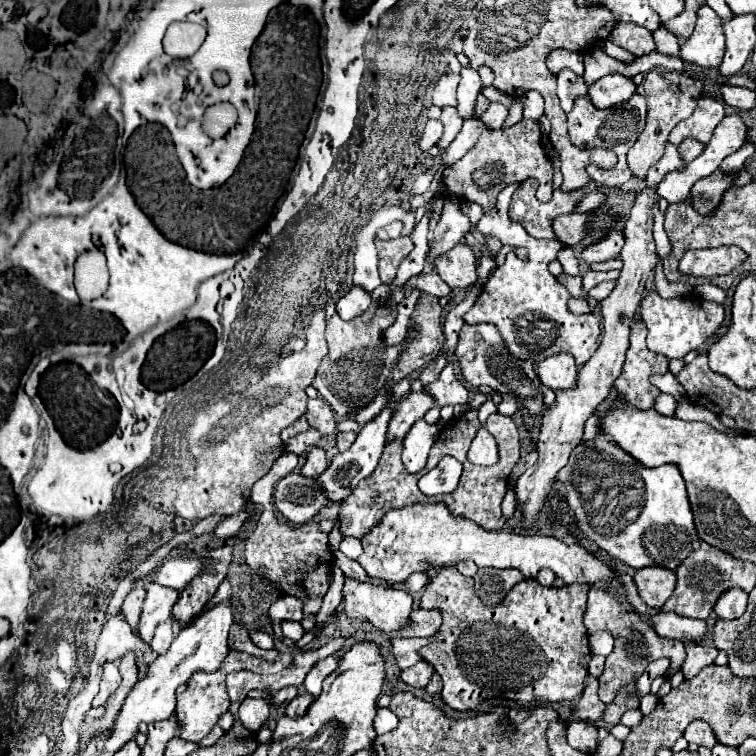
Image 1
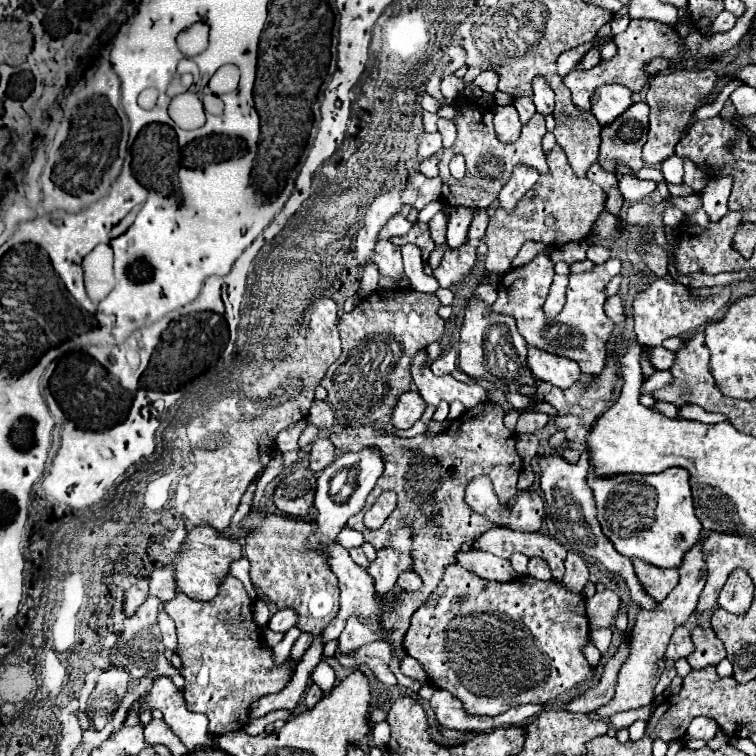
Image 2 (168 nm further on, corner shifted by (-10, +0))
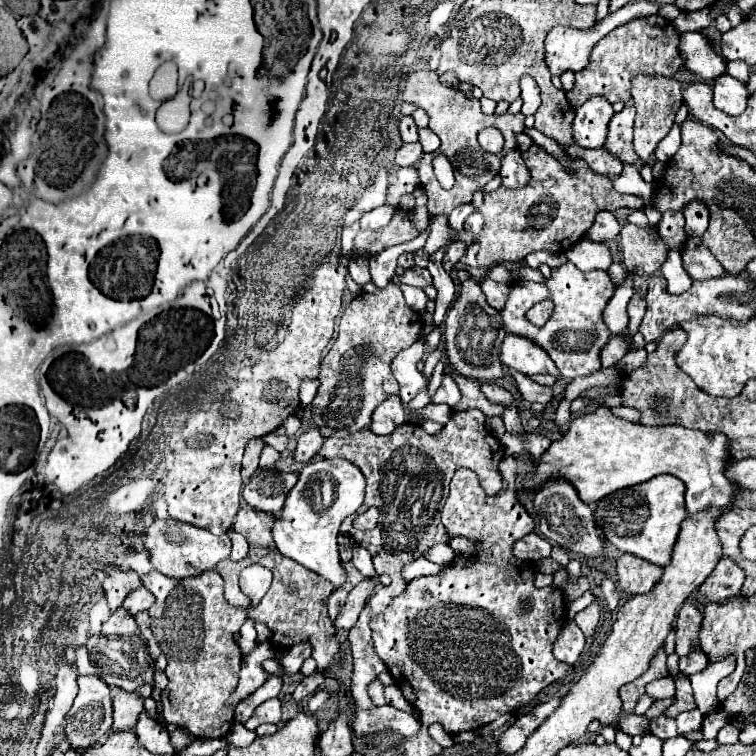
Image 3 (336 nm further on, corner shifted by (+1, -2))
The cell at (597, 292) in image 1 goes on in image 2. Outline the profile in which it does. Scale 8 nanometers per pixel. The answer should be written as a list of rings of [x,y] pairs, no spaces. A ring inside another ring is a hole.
[[[666,278],[656,280],[650,284],[644,292],[638,292],[634,296],[634,332],[638,338],[638,344],[642,346],[662,346],[664,340],[680,336],[692,336],[696,334],[702,324],[708,324],[720,310],[726,308],[730,300],[730,290],[726,286],[714,286],[714,288],[690,288],[676,282],[670,282]]]

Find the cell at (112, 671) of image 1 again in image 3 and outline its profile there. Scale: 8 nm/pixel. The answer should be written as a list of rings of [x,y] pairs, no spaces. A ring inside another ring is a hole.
[[[79,676],[77,684],[79,684],[79,692],[75,696],[75,702],[73,702],[71,710],[65,716],[63,728],[65,728],[65,738],[69,740],[71,748],[87,750],[87,748],[95,746],[101,738],[105,738],[109,734],[111,726],[113,726],[111,690],[99,676]]]

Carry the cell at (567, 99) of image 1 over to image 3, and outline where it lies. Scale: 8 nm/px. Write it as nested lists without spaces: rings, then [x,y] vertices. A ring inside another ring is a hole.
[[[655,14],[641,20],[631,20],[607,36],[603,36],[593,52],[591,62],[585,70],[575,74],[575,88],[567,94],[567,100],[573,108],[579,108],[593,96],[603,96],[611,104],[629,102],[631,98],[631,78],[637,74],[661,74],[673,76],[683,66],[683,58],[679,54],[679,32],[673,22]]]

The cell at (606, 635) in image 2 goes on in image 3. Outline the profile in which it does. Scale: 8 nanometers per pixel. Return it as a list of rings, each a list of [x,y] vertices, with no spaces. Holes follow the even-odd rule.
[[[593,602],[575,616],[575,622],[583,630],[585,636],[593,636],[595,628],[597,628],[597,622],[599,622],[599,616],[601,616],[601,606],[597,602]]]

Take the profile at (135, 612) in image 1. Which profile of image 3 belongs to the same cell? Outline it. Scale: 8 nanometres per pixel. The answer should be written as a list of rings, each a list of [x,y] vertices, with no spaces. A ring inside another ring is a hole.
[[[107,566],[105,574],[107,576],[103,580],[103,590],[105,596],[109,598],[109,606],[117,610],[125,600],[125,596],[141,586],[141,580],[135,570],[119,570],[115,566]]]

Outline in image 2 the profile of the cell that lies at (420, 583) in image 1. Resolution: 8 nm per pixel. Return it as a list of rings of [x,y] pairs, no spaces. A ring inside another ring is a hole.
[[[404,572],[404,574],[400,574],[398,584],[402,590],[418,590],[422,586],[422,580],[418,576],[414,576],[414,572]]]

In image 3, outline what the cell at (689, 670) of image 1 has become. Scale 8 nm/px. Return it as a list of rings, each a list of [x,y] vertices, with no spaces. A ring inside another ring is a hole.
[[[697,650],[691,656],[685,656],[679,660],[679,670],[683,674],[697,674],[697,672],[705,670],[705,666],[707,666],[707,656],[703,650]]]

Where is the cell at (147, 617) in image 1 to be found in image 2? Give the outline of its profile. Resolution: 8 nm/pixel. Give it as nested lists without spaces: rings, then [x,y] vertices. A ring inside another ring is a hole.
[[[148,596],[146,602],[138,608],[138,612],[132,618],[124,620],[124,630],[120,632],[120,638],[126,640],[126,646],[122,650],[118,650],[118,654],[110,656],[110,662],[114,666],[122,666],[124,670],[128,670],[134,678],[142,678],[142,676],[172,676],[174,684],[182,690],[184,688],[184,678],[178,674],[178,670],[166,660],[164,656],[164,644],[158,632],[158,612],[164,608],[164,604],[156,598],[156,596]]]

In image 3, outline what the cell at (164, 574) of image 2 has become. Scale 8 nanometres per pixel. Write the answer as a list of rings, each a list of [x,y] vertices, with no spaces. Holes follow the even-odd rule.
[[[139,586],[137,590],[133,590],[121,604],[121,608],[125,608],[131,616],[135,616],[141,610],[147,610],[153,604],[153,596],[145,590],[145,586]]]

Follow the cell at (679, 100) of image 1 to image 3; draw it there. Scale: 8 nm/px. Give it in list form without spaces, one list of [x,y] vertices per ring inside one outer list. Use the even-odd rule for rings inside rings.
[[[639,74],[631,82],[631,94],[633,94],[635,108],[637,108],[635,128],[633,128],[633,146],[641,160],[651,162],[653,150],[671,130],[675,114],[683,104],[681,82],[677,82],[675,78],[665,78],[665,76],[657,76],[657,74]]]

